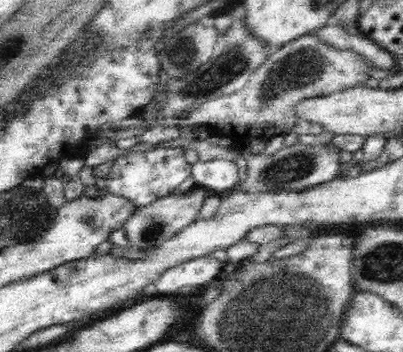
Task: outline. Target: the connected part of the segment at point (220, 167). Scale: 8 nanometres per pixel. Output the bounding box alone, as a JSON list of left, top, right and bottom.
[192,159,238,191]

